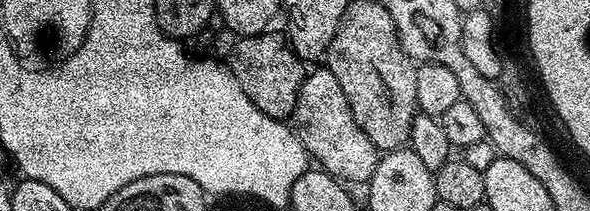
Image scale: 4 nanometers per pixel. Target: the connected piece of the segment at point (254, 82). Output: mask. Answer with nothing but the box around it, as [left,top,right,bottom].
[229,34,305,120]

